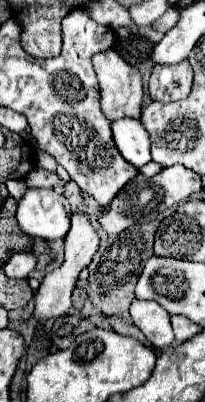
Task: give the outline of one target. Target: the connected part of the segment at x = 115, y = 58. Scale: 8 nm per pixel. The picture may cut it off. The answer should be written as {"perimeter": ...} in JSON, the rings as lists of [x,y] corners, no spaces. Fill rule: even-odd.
{"perimeter":[[[102,51],[92,57],[102,91],[102,111],[110,121],[122,117],[140,117],[142,75],[128,65],[116,51]]]}

